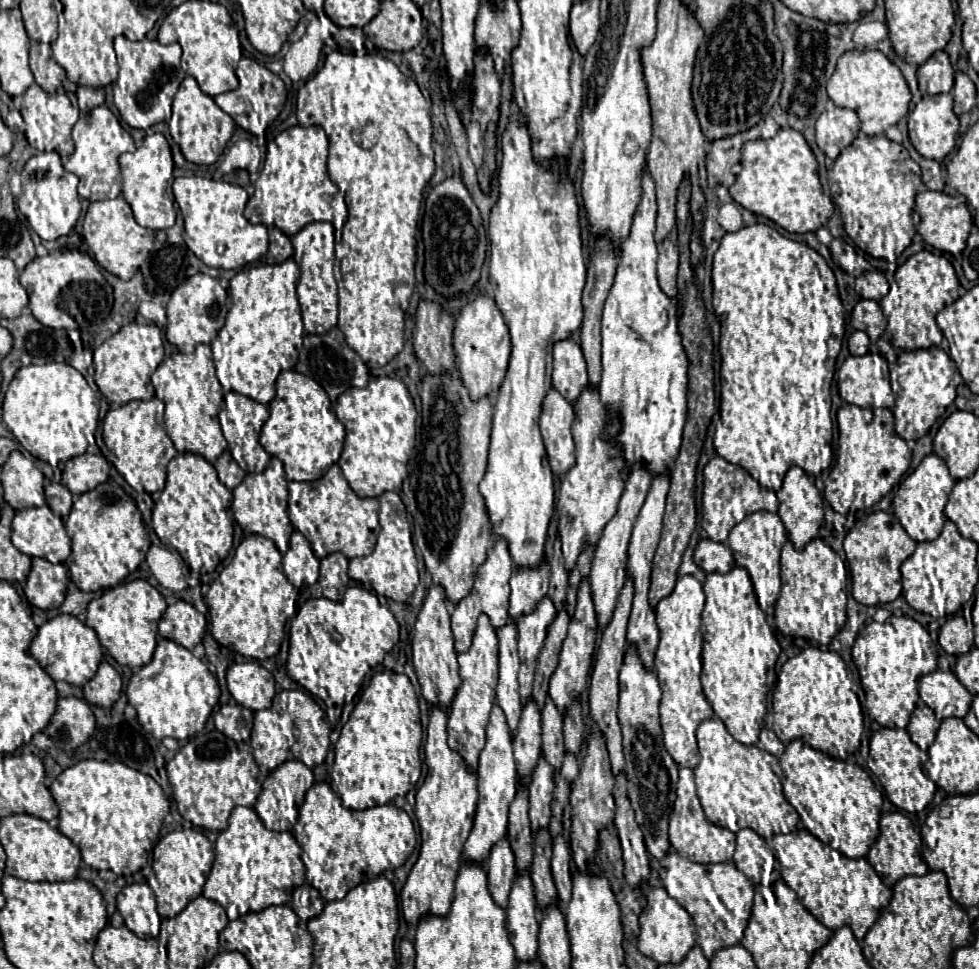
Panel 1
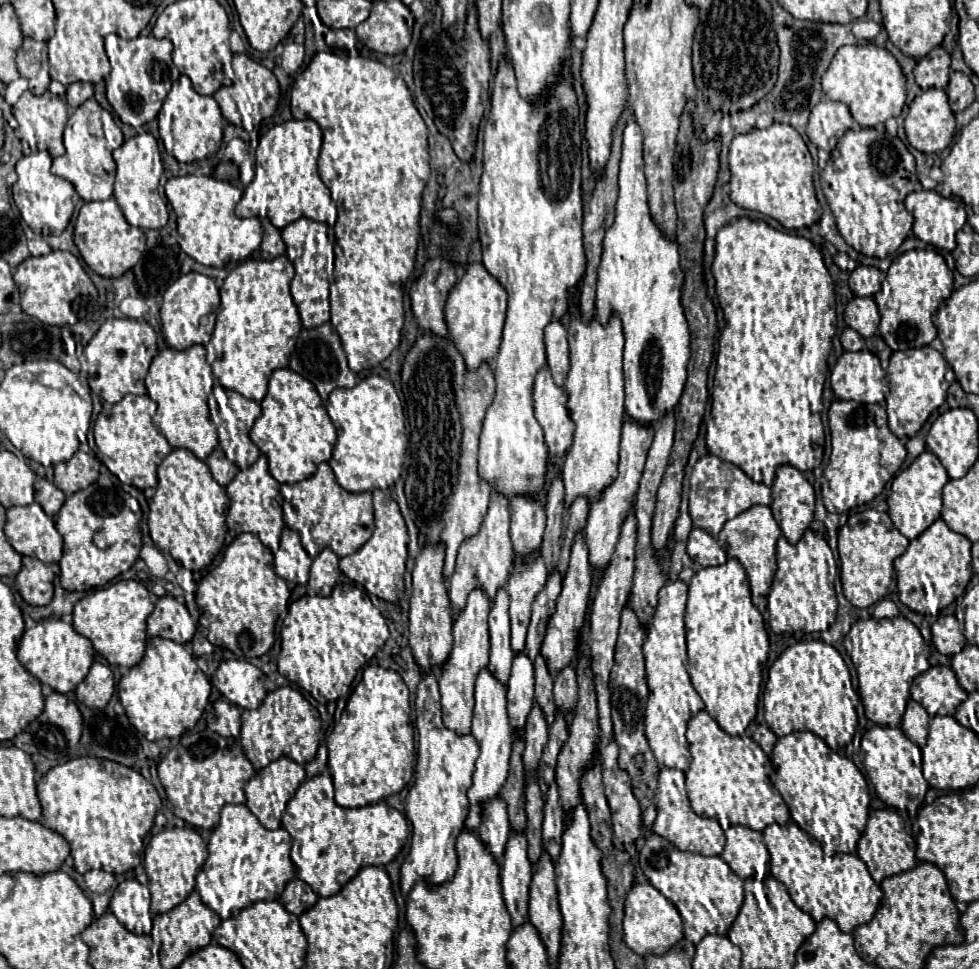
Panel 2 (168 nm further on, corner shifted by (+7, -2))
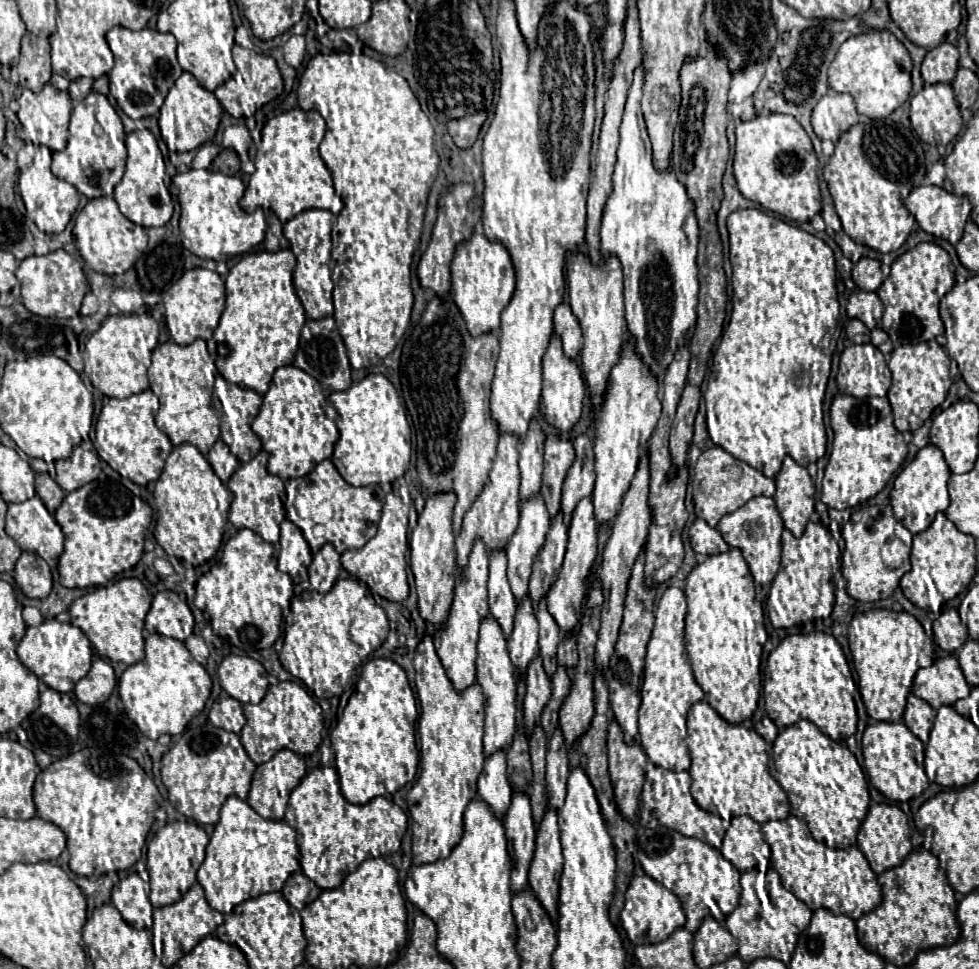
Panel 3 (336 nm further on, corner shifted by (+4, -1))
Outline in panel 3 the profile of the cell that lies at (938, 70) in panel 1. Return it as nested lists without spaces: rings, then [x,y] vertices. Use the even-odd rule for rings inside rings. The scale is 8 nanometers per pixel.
[[[940,43],[930,49],[922,63],[922,77],[926,83],[952,83],[958,71],[958,49],[952,43]]]

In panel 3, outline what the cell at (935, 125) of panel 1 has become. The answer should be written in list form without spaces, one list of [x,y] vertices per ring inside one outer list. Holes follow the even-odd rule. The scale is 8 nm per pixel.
[[[944,83],[924,85],[924,89],[910,99],[910,121],[918,137],[930,145],[948,145],[952,139],[956,139],[962,129],[962,115],[952,87]]]

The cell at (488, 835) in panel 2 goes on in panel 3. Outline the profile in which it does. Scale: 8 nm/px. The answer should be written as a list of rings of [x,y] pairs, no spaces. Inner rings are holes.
[[[500,749],[486,757],[484,769],[478,777],[478,795],[498,811],[498,815],[504,817],[506,807],[510,805],[512,787],[506,777],[506,751]]]

